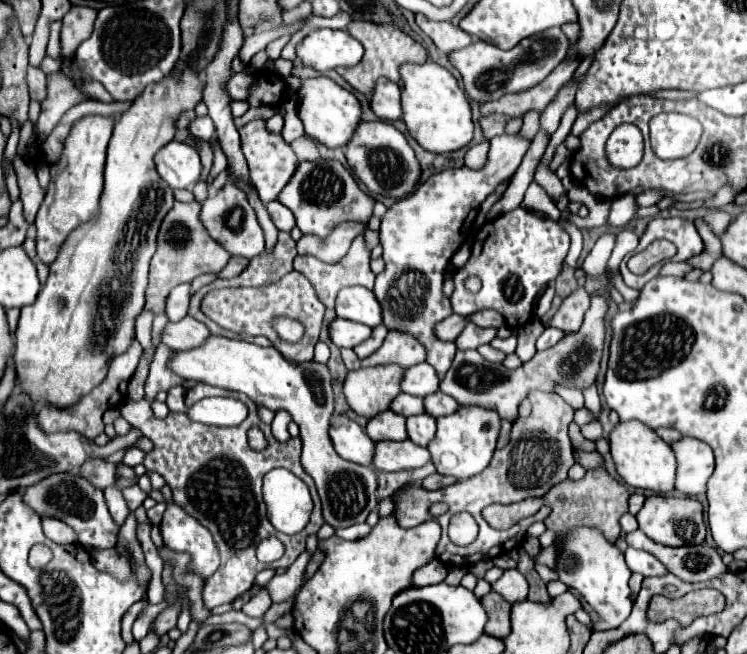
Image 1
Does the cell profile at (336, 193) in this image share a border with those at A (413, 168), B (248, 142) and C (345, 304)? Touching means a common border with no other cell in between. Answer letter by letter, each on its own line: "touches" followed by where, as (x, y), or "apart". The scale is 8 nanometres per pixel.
A: touches (354, 176)
B: touches (288, 180)
C: apart

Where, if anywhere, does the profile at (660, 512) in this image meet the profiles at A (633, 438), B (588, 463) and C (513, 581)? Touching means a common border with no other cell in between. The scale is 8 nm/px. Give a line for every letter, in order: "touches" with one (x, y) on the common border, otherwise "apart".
A: touches (663, 494)
B: apart
C: apart

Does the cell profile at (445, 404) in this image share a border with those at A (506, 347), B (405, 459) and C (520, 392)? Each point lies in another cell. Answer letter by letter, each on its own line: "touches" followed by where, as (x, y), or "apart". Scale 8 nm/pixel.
A: apart
B: apart
C: touches (450, 395)

